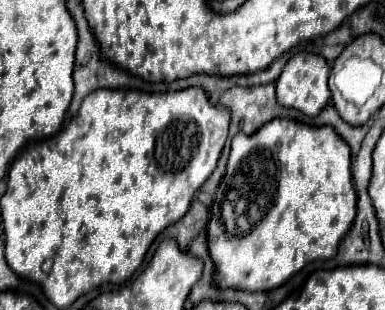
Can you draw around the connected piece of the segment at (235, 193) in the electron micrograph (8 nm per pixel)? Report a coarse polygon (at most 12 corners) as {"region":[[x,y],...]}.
{"region":[[332,125],[234,137],[216,285],[272,291],[336,255],[358,195]]}

